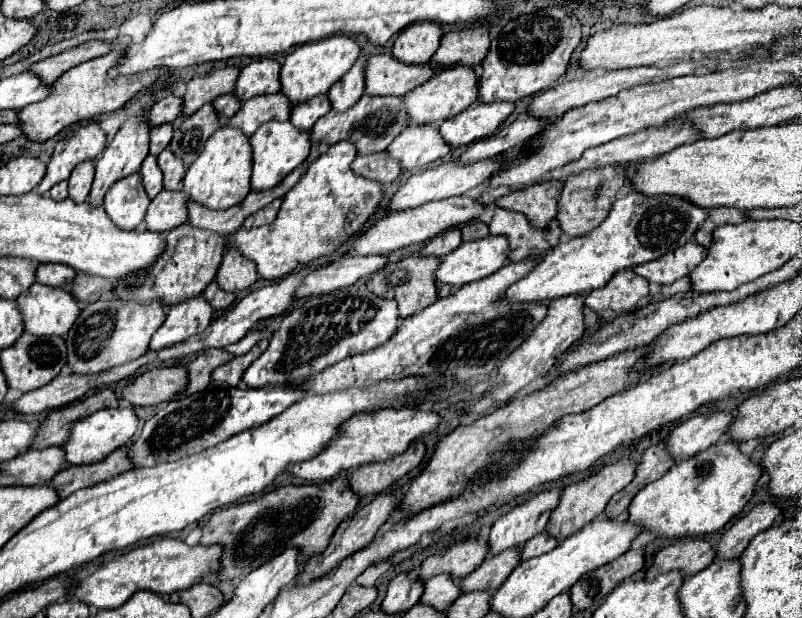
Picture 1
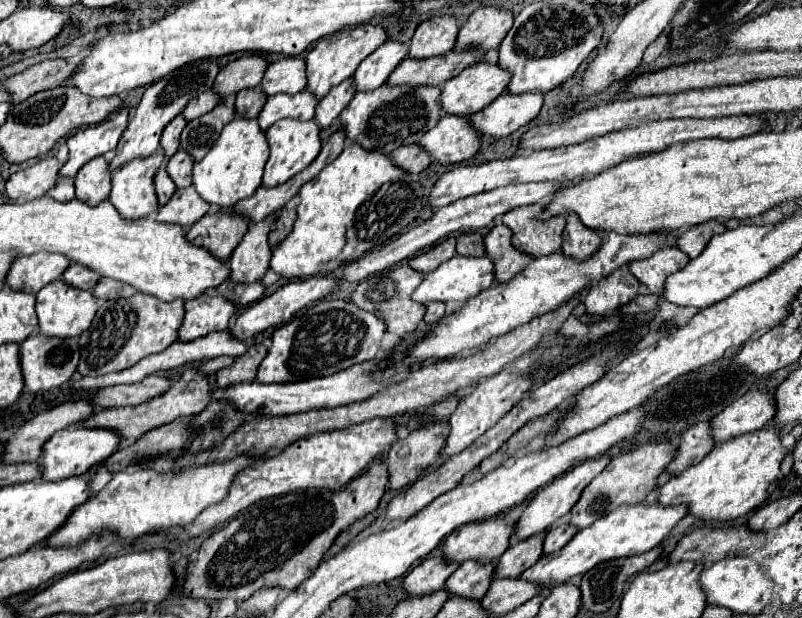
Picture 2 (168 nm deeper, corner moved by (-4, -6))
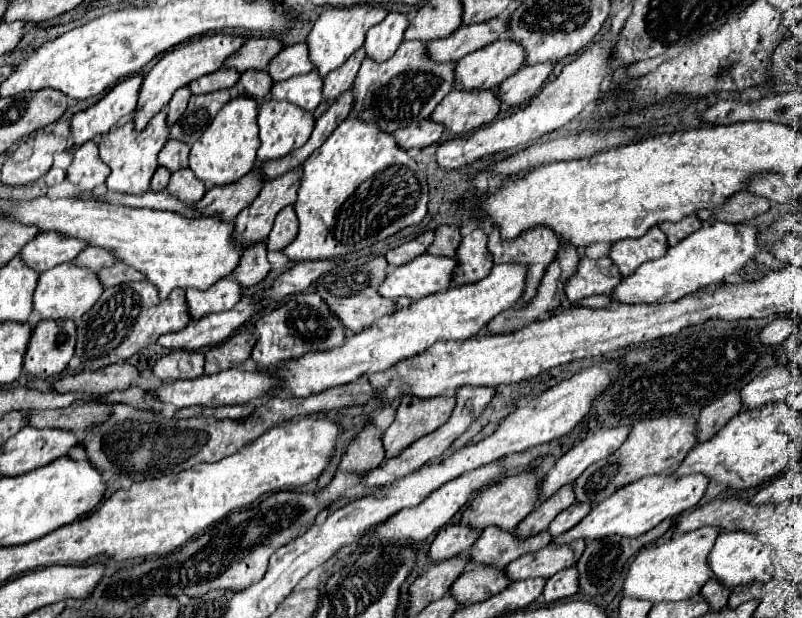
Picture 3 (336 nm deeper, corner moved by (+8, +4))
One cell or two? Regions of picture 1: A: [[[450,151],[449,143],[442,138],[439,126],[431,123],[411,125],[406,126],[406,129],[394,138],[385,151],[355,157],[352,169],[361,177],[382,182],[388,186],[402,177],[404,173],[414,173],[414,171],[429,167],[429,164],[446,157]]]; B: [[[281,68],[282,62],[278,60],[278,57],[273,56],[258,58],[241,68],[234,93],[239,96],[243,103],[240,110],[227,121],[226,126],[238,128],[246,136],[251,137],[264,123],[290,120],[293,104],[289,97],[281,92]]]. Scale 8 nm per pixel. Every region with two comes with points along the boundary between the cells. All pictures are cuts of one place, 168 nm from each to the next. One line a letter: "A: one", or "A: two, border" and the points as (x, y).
A: two, border (385, 149), (400, 162), (402, 174)
B: two, border (280, 92), (257, 94), (243, 102)

